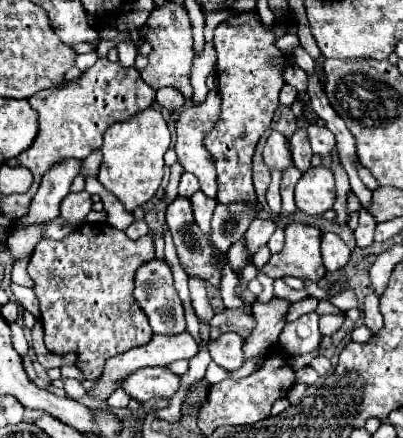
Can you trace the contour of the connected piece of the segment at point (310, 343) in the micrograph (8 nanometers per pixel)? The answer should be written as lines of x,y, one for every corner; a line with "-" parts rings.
314,312
300,316
300,320
286,322
282,334
280,334
280,346
290,356
302,356
310,354
320,344
320,330
318,330
318,316

